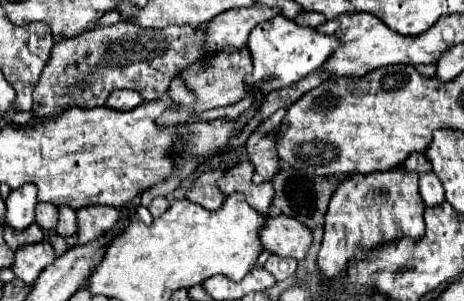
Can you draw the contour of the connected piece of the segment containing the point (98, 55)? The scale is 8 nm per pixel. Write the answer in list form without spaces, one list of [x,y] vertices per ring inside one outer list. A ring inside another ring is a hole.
[[[115,23],[109,27],[95,27],[75,39],[59,39],[53,49],[49,63],[41,71],[39,83],[33,91],[33,117],[41,119],[55,111],[67,111],[71,107],[101,107],[113,89],[135,89],[145,101],[161,99],[169,87],[169,81],[195,63],[203,49],[203,31],[191,27],[169,25],[165,29],[143,29],[133,23]]]

